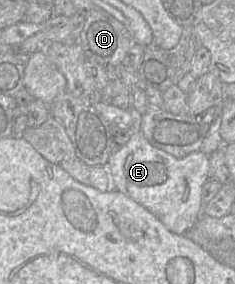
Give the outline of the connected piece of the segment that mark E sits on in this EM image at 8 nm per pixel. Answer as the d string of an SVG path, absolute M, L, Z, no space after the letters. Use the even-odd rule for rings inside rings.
M137 130L124 146L112 154L107 170L111 188L145 207L175 234L185 235L202 213L202 187L210 176L210 160L200 150L176 158L153 146Z

